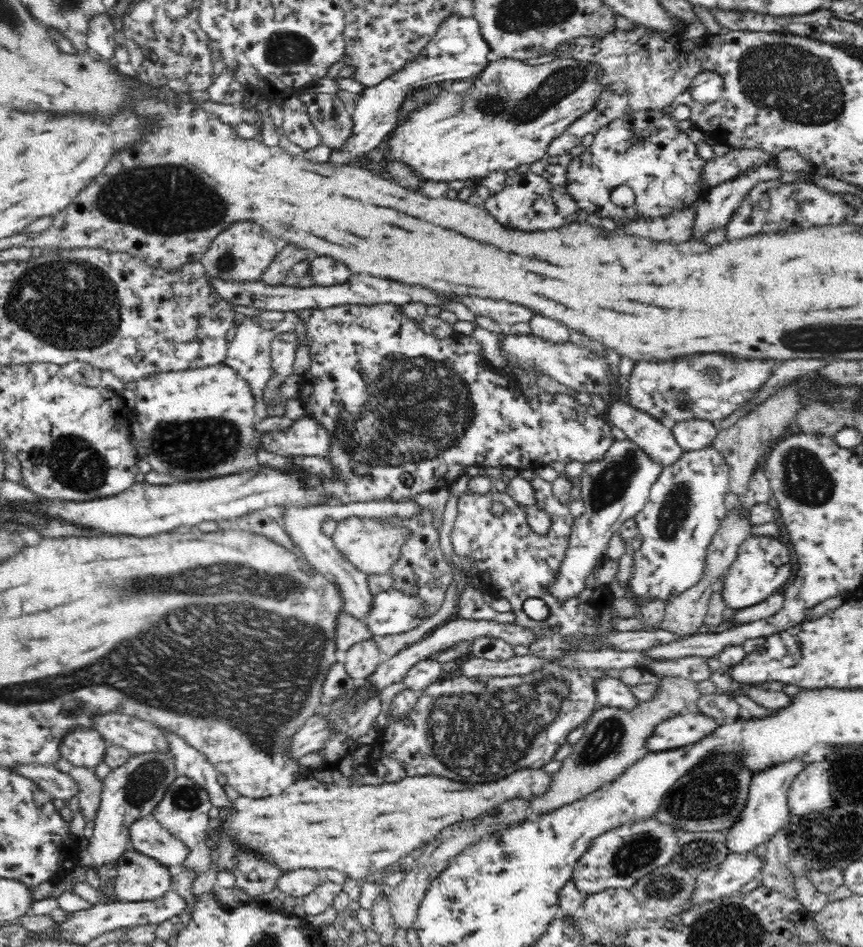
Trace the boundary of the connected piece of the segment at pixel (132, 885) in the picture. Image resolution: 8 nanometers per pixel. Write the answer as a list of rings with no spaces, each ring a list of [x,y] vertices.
[[[128,849],[117,860],[118,874],[114,877],[111,894],[122,902],[142,902],[156,900],[172,890],[172,877],[169,868],[136,850]]]

